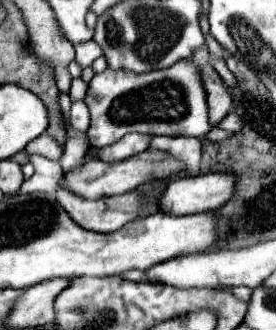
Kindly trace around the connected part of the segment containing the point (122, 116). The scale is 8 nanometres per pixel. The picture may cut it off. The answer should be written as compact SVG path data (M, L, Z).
M178 60L178 64L170 68L142 74L106 68L90 80L84 102L90 110L88 138L96 148L110 146L130 132L150 136L194 136L200 140L210 132L206 92L202 88L202 76L198 76L198 68L194 68L192 60Z

